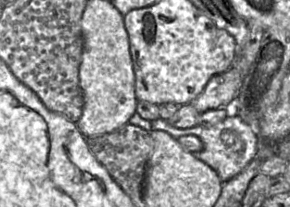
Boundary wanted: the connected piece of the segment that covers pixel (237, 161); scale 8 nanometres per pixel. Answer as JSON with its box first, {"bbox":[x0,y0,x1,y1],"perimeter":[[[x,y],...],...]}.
{"bbox":[151,112,258,183],"perimeter":[[[230,112],[222,121],[210,127],[197,124],[190,128],[177,128],[162,118],[151,121],[151,125],[152,129],[165,131],[176,139],[187,135],[200,138],[204,145],[203,149],[193,155],[215,170],[223,183],[239,174],[257,157],[258,136],[235,112]]]}

